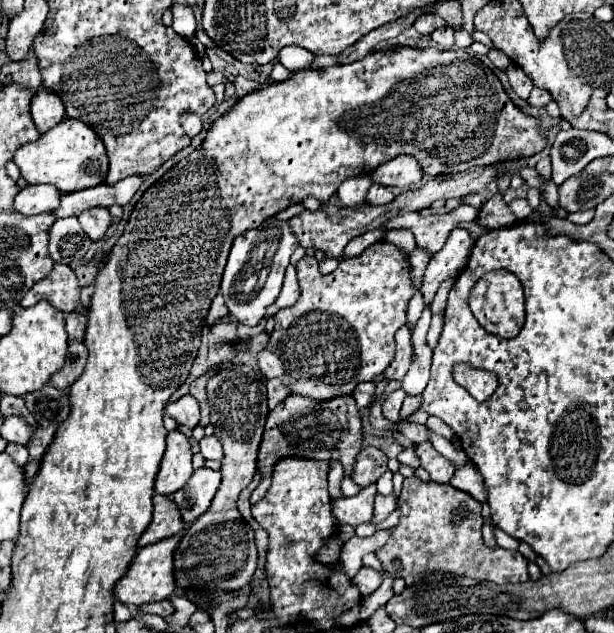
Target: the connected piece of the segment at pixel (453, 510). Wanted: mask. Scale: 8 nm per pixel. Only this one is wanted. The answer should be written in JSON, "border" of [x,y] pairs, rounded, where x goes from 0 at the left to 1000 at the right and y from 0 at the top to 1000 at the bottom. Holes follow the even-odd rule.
{"border":[[[663,754],[656,760],[656,773],[650,782],[653,820],[640,833],[640,842],[611,877],[621,883],[627,899],[640,912],[656,912],[663,924],[679,918],[699,902],[735,902],[748,908],[761,908],[777,918],[800,921],[852,921],[862,918],[858,883],[829,867],[796,867],[783,852],[783,795],[770,788],[764,779],[741,773],[738,766],[715,763],[689,763],[682,754]],[[653,883],[656,899],[643,902],[637,886]]]}

